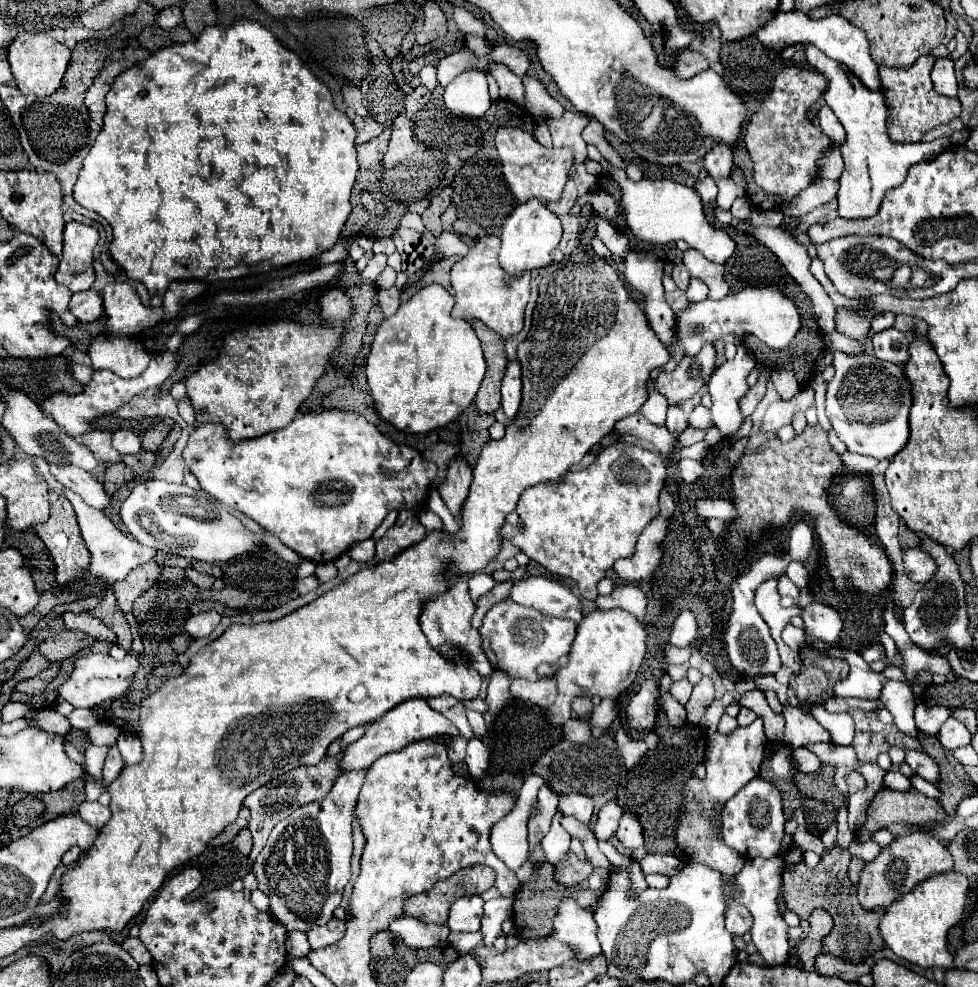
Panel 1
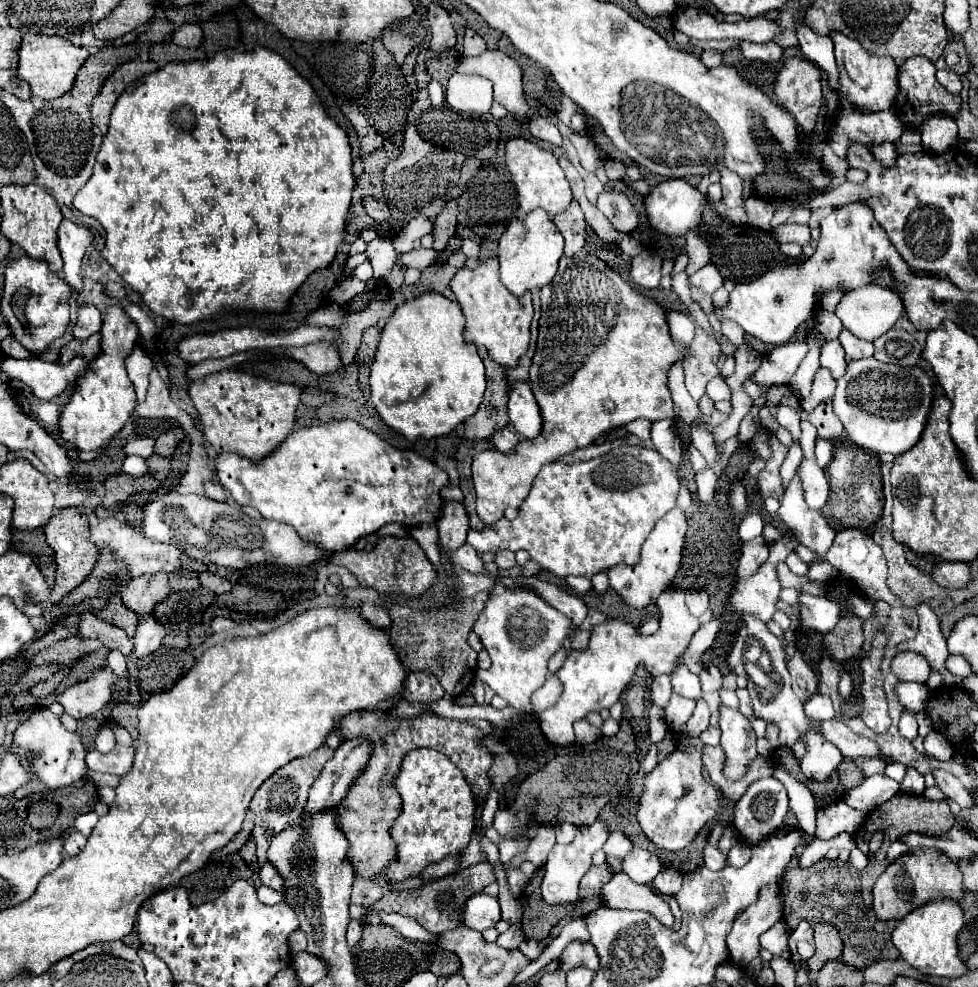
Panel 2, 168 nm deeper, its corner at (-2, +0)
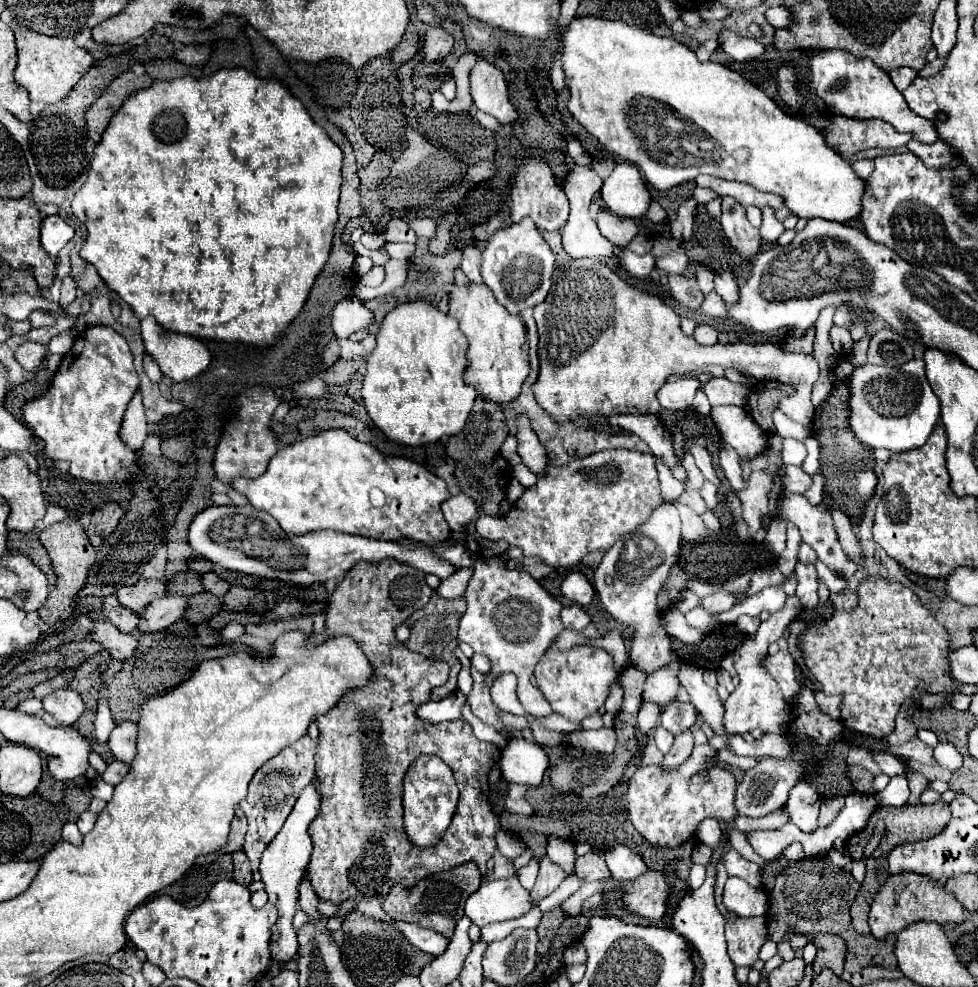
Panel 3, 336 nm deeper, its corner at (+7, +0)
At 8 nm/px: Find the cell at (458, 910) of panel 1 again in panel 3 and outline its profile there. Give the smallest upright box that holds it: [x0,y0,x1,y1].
[466,876,532,928]

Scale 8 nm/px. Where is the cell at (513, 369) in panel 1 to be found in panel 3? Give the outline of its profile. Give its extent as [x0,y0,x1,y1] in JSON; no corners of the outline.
[516,416,550,476]

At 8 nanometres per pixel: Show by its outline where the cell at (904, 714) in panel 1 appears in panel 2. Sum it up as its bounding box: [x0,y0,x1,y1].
[923,734,953,760]

